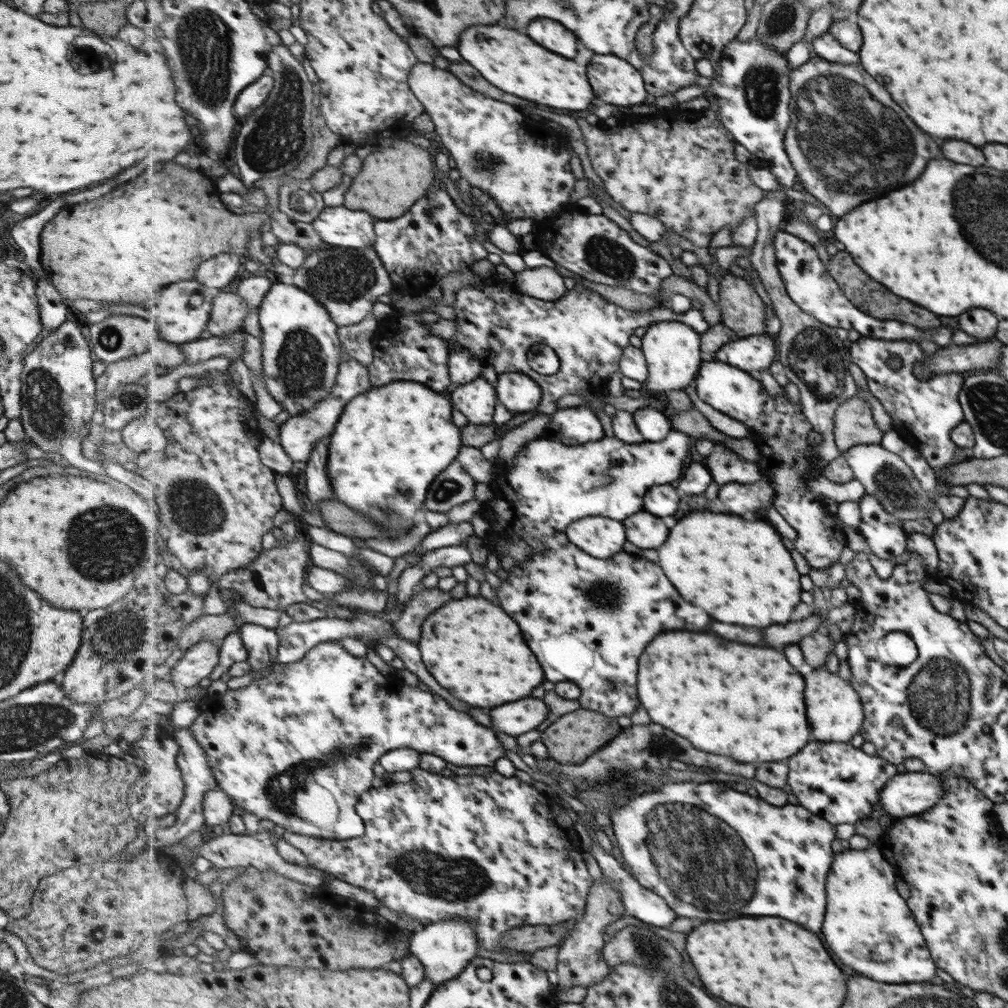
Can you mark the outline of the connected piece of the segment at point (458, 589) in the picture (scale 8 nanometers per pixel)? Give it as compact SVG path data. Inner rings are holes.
M467 584L458 585L448 593L441 590L438 586L431 589L423 589L412 598L400 618L393 623L395 632L405 640L419 640L421 638L421 624L425 622L427 616L431 616L437 608L445 606L447 600L459 600L467 596ZM439 600L439 602L437 602Z

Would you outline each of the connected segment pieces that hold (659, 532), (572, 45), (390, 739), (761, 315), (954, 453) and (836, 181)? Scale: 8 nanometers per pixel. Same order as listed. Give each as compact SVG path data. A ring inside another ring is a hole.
M641 511L639 516L631 516L631 520L625 519L623 524L627 528L628 541L639 546L639 549L661 548L669 536L665 522L649 512Z
M549 18L535 20L535 24L531 24L529 28L529 36L537 44L543 44L545 48L559 52L561 56L567 56L571 60L577 56L577 48L579 48L577 36L571 30L567 30L561 22L555 22Z
M327 641L318 644L307 652L301 660L289 663L278 661L275 663L273 671L269 673L269 676L253 682L247 688L229 689L224 694L209 698L202 705L200 713L201 716L189 728L193 731L193 734L196 734L197 742L206 750L209 764L218 778L221 790L233 798L237 810L239 812L249 811L256 814L259 816L259 819L267 819L273 822L274 825L282 827L285 831L322 839L347 840L366 834L366 824L362 816L358 815L358 802L363 794L376 785L373 777L373 766L380 762L382 756L386 755L389 751L413 748L421 753L440 756L453 765L469 767L495 766L495 762L499 758L505 757L505 748L503 748L501 740L497 738L497 734L491 728L481 726L477 720L473 720L465 712L457 712L455 708L451 708L447 700L443 700L441 696L431 694L429 688L422 685L409 686L409 684L405 684L405 682L402 682L394 675L384 676L367 656L353 656L338 641Z
M723 273L718 288L722 322L739 338L767 333L766 308L745 278Z
M859 337L849 343L851 362L865 375L868 392L871 393L892 418L890 429L910 444L926 460L934 472L941 472L947 465L967 460L970 449L959 447L950 439L950 432L965 420L959 408L958 395L962 390L963 374L959 372L938 372L929 380L918 381L912 373L913 362L925 358L915 341L883 340L875 337ZM895 356L899 359L897 369L888 367L885 362Z
M815 56L795 69L790 90L794 96L790 110L793 119L786 132L786 149L798 172L798 182L809 199L819 200L837 217L871 200L865 196L867 190L877 200L881 194L915 180L927 160L943 158L939 140L921 132L889 98L885 88L865 74L857 63L843 65Z

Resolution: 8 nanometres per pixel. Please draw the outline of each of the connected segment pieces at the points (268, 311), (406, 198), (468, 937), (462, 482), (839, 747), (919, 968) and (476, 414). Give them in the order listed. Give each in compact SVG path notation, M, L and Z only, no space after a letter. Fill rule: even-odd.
M277 279L271 287L258 313L264 344L262 357L268 391L291 416L297 416L315 408L318 402L325 400L333 392L340 364L343 362L341 354L344 350L338 333L338 324L331 318L327 307L313 293L283 279Z
M404 138L397 140L393 148L387 148L383 152L370 153L365 160L363 172L353 180L351 188L344 196L344 206L347 208L359 208L367 210L377 218L391 220L401 218L409 208L413 207L423 196L427 196L429 188L433 185L438 175L435 175L433 154L427 152L411 142L405 142Z
M445 919L438 923L431 923L416 930L411 935L411 950L426 968L426 978L431 980L435 987L454 979L464 971L464 968L477 956L479 950L479 937L476 928L469 921L460 921L459 919Z
M455 460L429 488L425 510L446 514L452 508L473 500L475 483L475 478L465 470L463 464Z
M811 742L807 748L803 748L803 752L797 752L797 756L787 760L787 764L790 766L788 785L798 799L797 804L831 824L854 824L859 818L867 816L873 806L877 809L878 794L882 786L895 775L895 768L882 757L867 755L860 748L837 742Z
M876 844L865 850L840 850L835 856L835 872L831 872L831 888L827 888L827 924L823 924L821 936L845 966L887 984L933 978L935 963L913 920L905 900L895 890L893 870Z
M482 376L459 385L453 392L455 410L461 410L474 425L489 424L494 421L498 399L498 390Z

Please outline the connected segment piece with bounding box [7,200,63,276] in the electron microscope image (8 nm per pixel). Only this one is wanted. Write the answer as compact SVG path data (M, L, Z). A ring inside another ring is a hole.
M53 200L45 208L41 208L37 214L27 216L19 222L14 222L8 230L13 244L19 247L22 261L36 276L43 276L44 270L39 262L39 234L47 220L51 220L61 210L63 200Z

